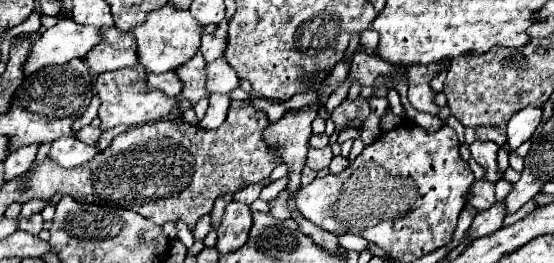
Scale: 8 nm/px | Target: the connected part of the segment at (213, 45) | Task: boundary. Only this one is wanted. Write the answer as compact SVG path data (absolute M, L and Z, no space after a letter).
M220 22L218 30L214 34L202 36L200 52L204 54L206 62L214 62L216 58L222 56L224 50L226 50L226 22Z

